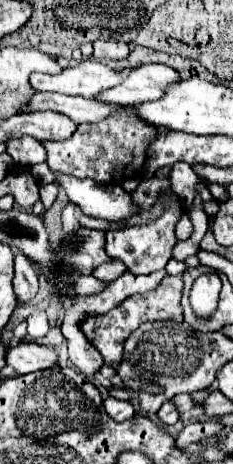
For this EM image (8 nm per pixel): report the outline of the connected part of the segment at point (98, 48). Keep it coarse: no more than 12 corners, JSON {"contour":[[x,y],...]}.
{"contour":[[98,40],[94,58],[124,60],[130,46],[124,42]]}

